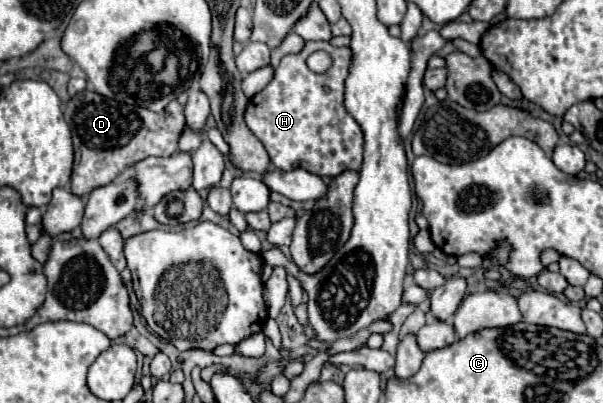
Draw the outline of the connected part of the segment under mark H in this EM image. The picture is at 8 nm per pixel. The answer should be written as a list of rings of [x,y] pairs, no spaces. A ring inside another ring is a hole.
[[[307,42],[299,54],[283,56],[273,80],[249,100],[245,122],[263,142],[273,166],[281,170],[303,168],[321,178],[335,178],[345,170],[361,170],[363,130],[343,106],[351,60],[353,52],[349,48],[335,48],[329,42]],[[317,50],[325,50],[333,60],[331,68],[323,74],[311,72],[305,64],[307,56]]]

